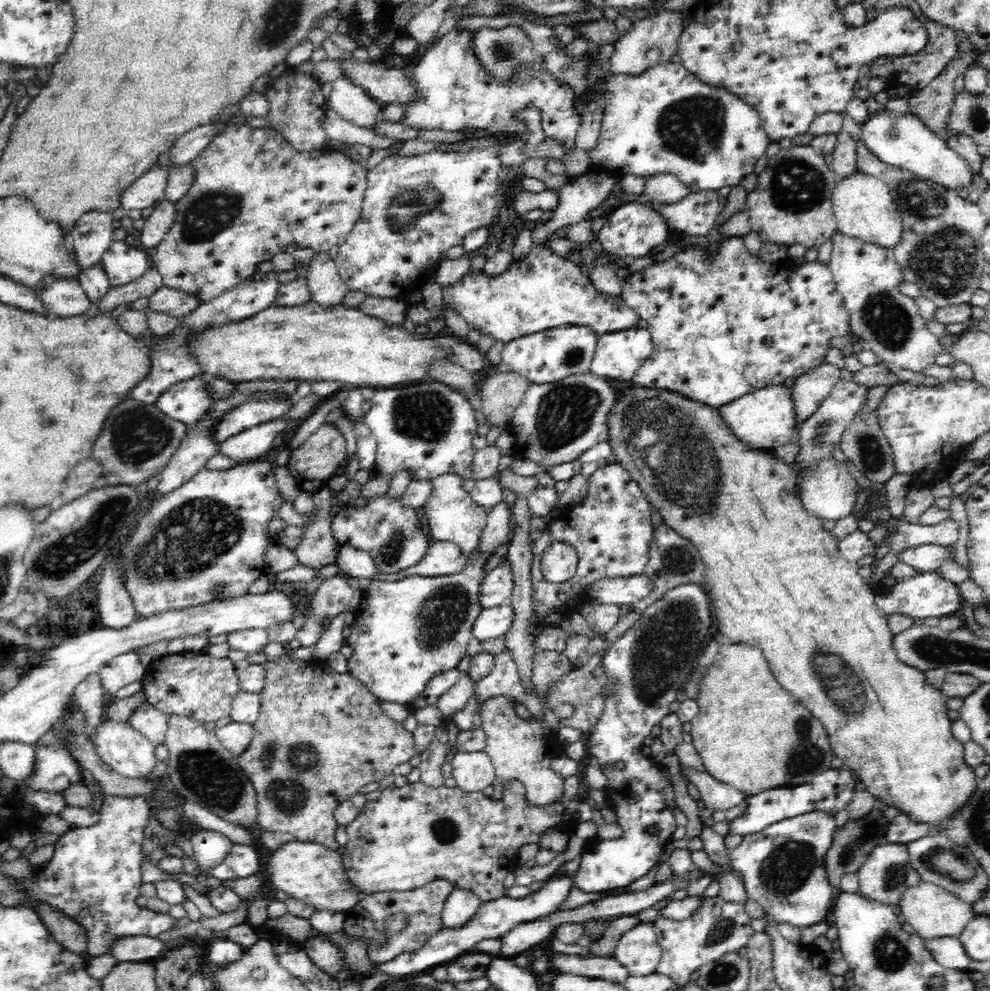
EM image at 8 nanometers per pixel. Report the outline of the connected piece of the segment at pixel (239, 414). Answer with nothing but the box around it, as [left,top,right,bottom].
[213,399,294,443]

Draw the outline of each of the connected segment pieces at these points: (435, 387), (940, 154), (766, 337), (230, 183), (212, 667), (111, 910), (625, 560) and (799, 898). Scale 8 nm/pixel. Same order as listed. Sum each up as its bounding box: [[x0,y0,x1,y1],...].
[[362,380,479,486],[861,111,973,192],[621,237,851,410],[151,125,368,304],[142,651,239,726],[22,796,179,956],[531,463,654,629],[728,811,836,929]]

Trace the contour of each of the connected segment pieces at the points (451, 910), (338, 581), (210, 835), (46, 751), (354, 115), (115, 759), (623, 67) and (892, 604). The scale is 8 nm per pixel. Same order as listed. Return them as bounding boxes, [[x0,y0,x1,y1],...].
[[442,887,481,927],[295,574,353,646],[190,828,233,892],[20,746,80,793],[326,78,384,130],[93,720,158,779],[607,9,685,75],[874,572,963,620]]

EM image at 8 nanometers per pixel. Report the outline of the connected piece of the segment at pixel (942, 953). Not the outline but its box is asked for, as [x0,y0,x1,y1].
[923,936,971,970]

